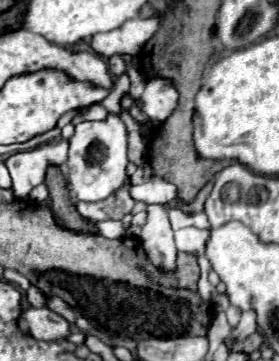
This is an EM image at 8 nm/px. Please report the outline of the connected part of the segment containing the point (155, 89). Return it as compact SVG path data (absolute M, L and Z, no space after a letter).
M150 79L140 99L140 111L150 119L150 123L162 123L176 109L176 103L178 91L170 81Z

